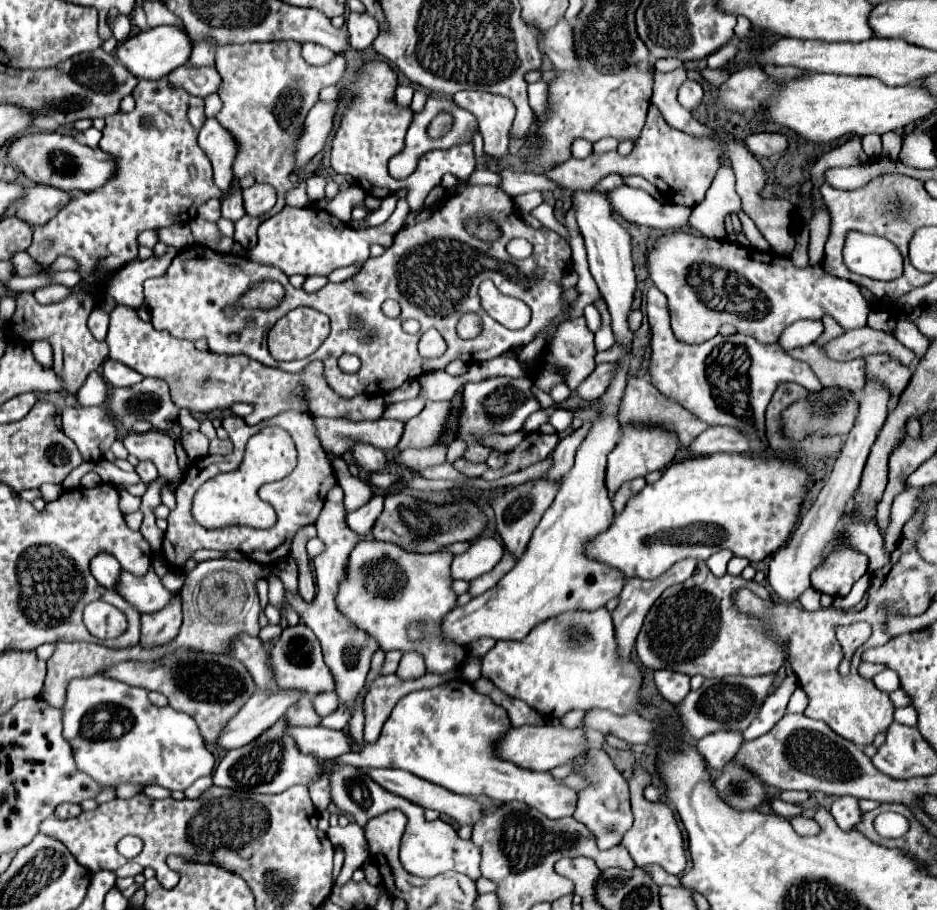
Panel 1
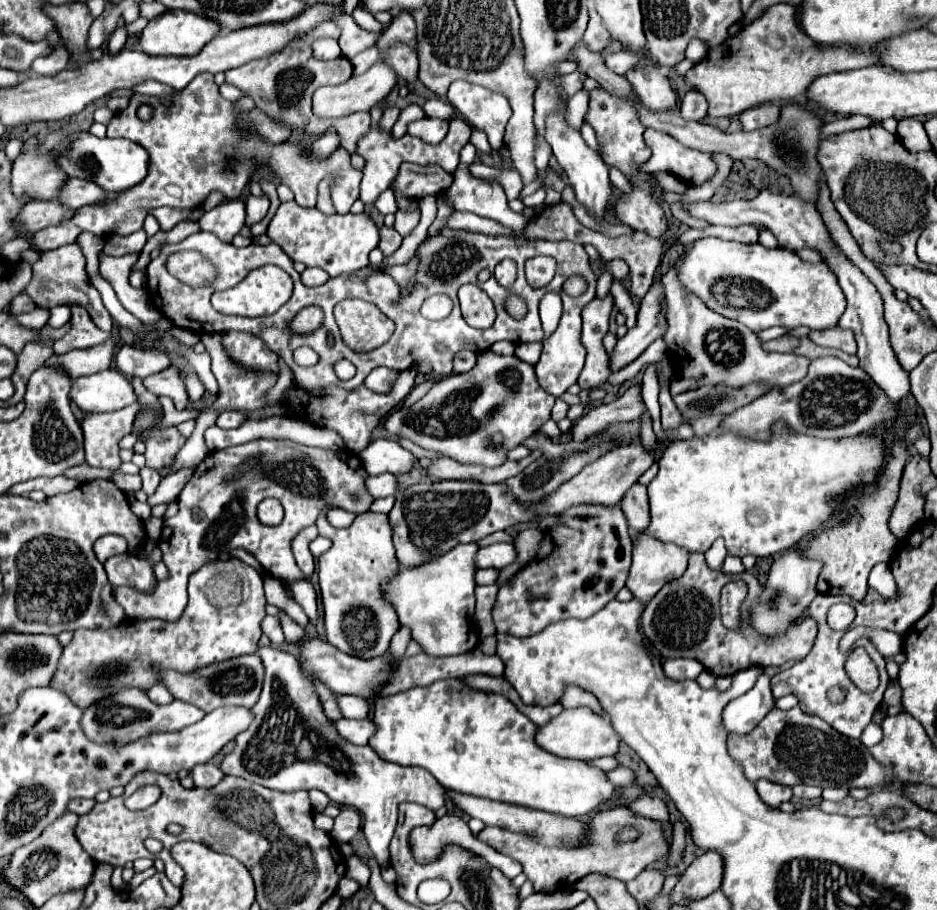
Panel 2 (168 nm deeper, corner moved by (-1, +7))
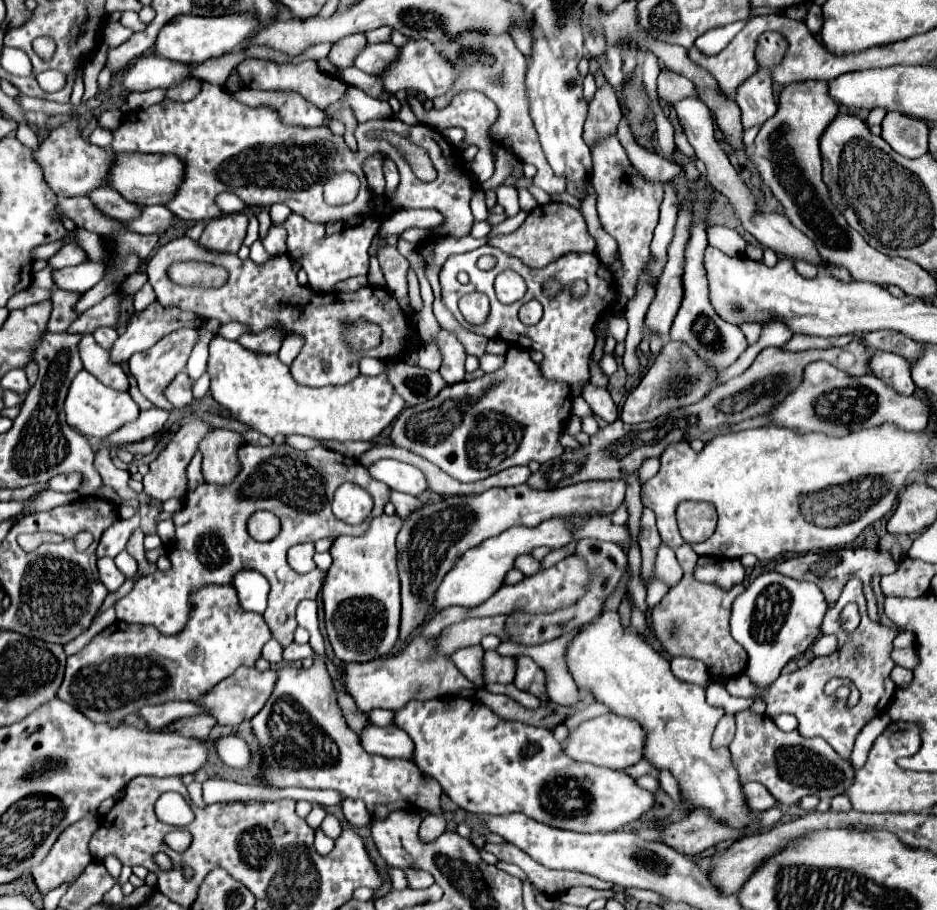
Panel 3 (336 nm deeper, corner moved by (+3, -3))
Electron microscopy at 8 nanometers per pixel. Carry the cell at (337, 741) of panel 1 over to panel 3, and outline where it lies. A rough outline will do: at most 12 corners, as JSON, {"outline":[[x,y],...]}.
{"outline":[[371,725],[361,733],[367,751],[413,759],[415,745],[399,727]]}

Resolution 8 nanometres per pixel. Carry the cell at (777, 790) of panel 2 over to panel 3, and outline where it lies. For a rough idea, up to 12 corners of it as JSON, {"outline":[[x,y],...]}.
{"outline":[[745,783],[743,797],[751,811],[775,807],[761,783]]}

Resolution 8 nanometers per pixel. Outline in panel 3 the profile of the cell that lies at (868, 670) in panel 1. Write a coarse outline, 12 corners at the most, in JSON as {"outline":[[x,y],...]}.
{"outline":[[903,667],[891,671],[897,687],[909,687],[913,673]]}

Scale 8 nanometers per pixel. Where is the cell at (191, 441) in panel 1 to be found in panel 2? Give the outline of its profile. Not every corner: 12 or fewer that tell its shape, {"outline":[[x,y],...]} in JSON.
{"outline":[[167,367],[143,385],[155,395],[171,397],[175,409],[187,407],[185,383]]}

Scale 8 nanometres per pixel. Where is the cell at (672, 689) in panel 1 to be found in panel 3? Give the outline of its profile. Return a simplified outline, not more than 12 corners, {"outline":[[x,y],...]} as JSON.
{"outline":[[675,657],[671,671],[685,683],[707,687],[707,667],[693,657]]}

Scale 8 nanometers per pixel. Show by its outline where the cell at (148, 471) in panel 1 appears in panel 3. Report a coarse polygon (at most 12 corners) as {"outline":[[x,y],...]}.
{"outline":[[139,507],[141,531],[155,535],[159,511]]}

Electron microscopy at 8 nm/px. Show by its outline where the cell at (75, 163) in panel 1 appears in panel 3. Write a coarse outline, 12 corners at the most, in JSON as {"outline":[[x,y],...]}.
{"outline":[[119,153],[109,185],[165,205],[183,183],[177,155]]}

